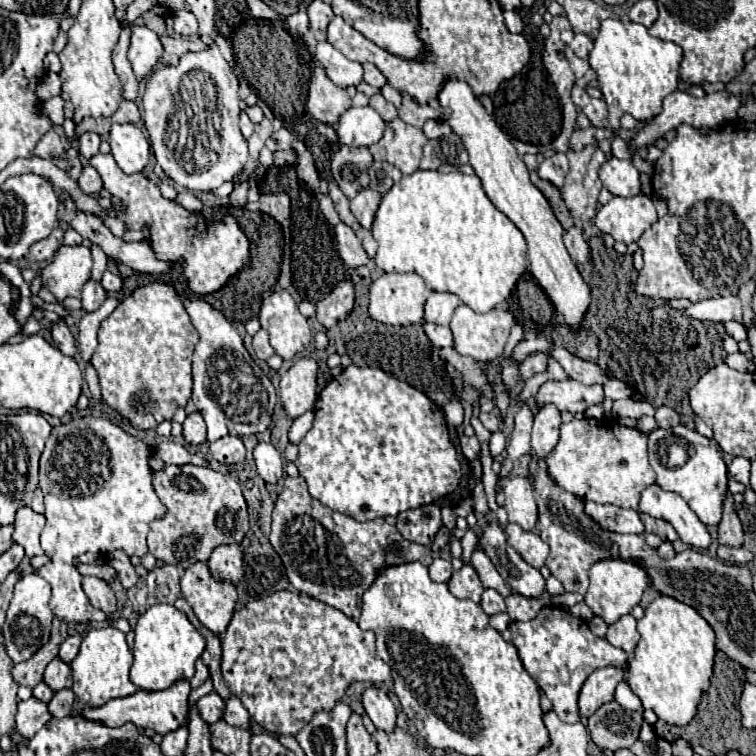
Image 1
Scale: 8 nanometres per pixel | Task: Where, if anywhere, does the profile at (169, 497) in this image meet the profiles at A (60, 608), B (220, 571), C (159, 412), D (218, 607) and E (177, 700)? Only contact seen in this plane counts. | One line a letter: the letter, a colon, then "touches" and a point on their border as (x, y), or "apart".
A: touches (157, 518)
B: touches (222, 545)
C: apart
D: touches (194, 563)
E: apart

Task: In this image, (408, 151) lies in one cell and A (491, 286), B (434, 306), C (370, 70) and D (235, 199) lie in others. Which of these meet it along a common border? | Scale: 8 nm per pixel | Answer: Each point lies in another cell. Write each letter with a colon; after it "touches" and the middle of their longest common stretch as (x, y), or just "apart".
A: touches (411, 173)
B: apart
C: apart
D: apart

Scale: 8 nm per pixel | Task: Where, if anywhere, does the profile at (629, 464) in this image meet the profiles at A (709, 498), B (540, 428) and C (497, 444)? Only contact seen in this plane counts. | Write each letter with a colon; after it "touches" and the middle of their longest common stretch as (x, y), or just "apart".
A: touches (648, 459)
B: touches (556, 443)
C: apart

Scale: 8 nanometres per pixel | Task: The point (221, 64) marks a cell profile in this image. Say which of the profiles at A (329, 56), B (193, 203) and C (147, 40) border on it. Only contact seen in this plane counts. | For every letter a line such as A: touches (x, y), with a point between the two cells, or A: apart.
A: apart
B: touches (188, 190)
C: touches (152, 71)

